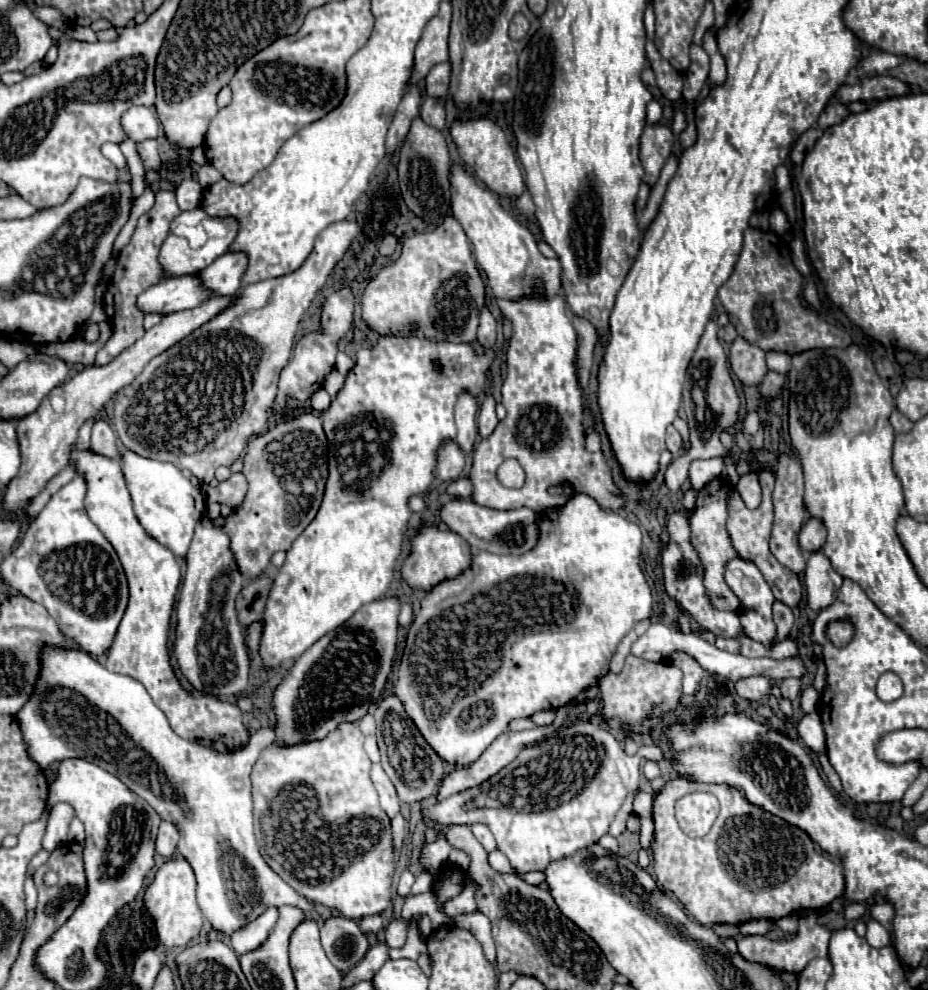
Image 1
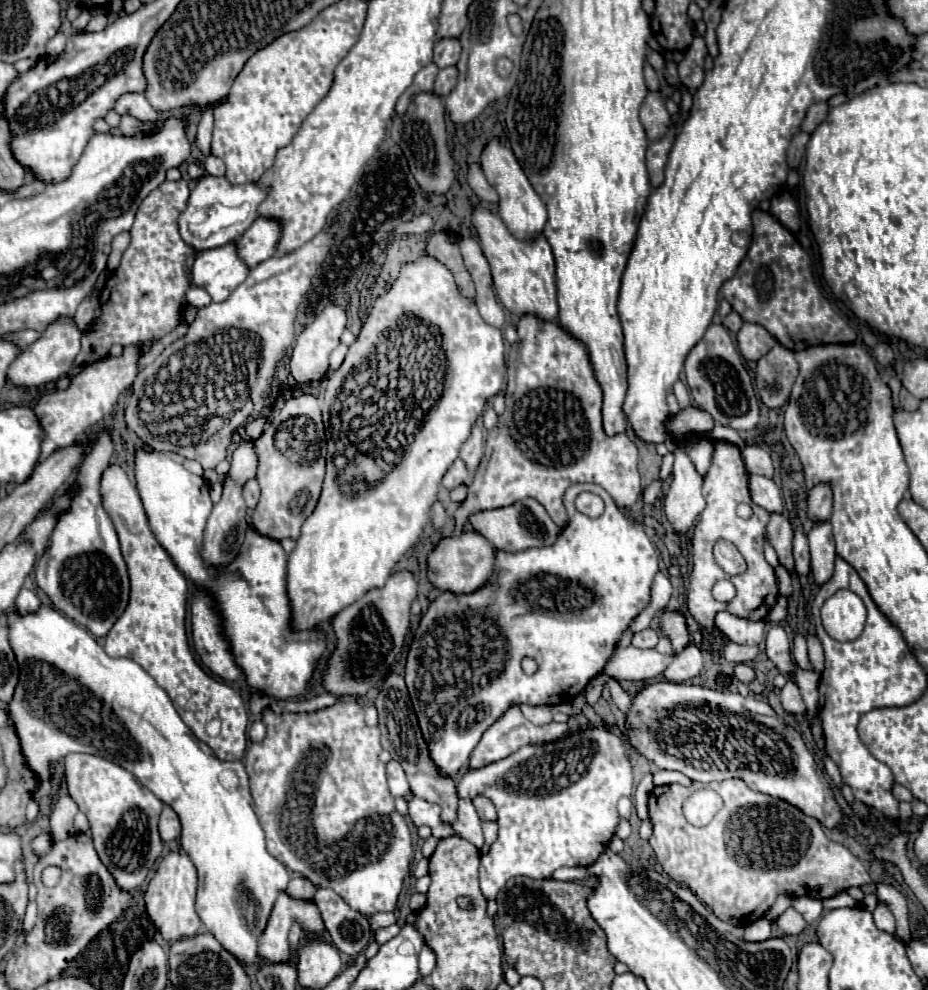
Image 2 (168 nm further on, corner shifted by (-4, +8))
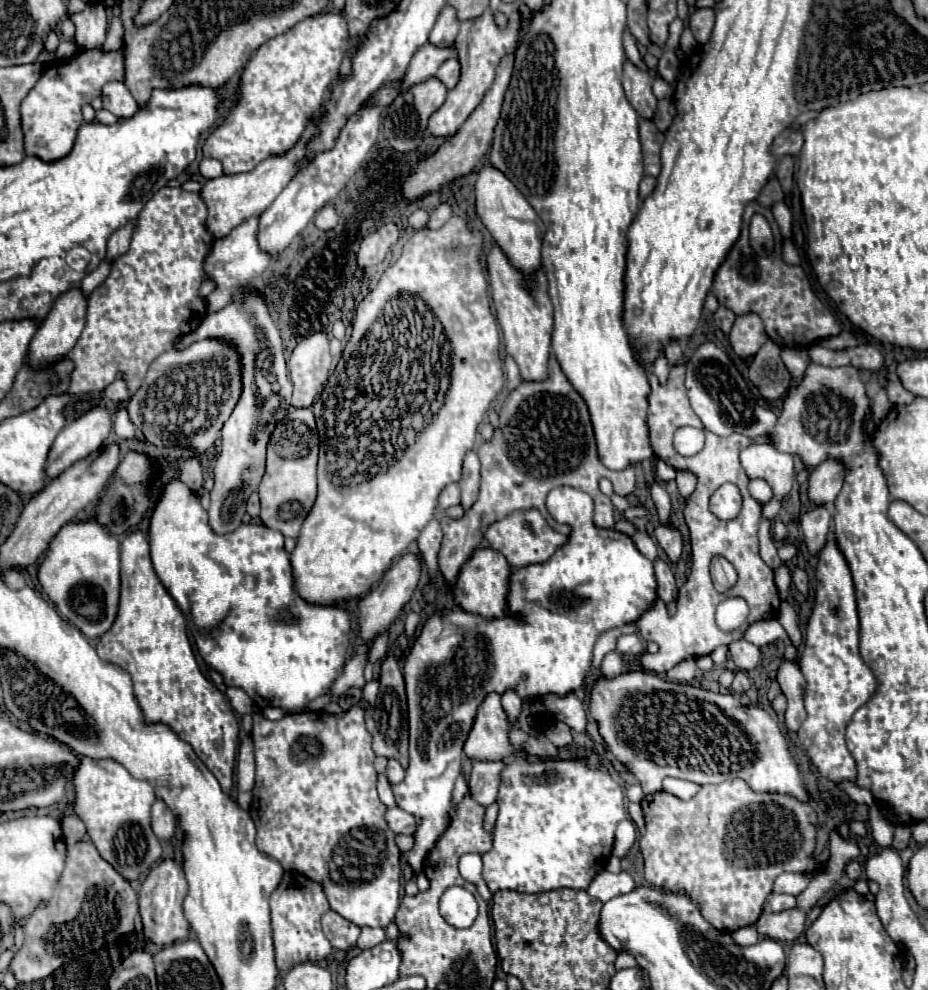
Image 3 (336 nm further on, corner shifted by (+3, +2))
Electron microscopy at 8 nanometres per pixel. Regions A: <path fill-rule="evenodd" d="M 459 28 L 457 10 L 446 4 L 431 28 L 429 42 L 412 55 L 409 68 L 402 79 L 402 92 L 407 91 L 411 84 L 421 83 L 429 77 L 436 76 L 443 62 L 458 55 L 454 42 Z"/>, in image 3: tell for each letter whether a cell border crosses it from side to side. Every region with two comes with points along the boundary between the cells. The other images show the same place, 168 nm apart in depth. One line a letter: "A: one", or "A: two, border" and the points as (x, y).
A: two, border (429, 42), (439, 46), (453, 44)

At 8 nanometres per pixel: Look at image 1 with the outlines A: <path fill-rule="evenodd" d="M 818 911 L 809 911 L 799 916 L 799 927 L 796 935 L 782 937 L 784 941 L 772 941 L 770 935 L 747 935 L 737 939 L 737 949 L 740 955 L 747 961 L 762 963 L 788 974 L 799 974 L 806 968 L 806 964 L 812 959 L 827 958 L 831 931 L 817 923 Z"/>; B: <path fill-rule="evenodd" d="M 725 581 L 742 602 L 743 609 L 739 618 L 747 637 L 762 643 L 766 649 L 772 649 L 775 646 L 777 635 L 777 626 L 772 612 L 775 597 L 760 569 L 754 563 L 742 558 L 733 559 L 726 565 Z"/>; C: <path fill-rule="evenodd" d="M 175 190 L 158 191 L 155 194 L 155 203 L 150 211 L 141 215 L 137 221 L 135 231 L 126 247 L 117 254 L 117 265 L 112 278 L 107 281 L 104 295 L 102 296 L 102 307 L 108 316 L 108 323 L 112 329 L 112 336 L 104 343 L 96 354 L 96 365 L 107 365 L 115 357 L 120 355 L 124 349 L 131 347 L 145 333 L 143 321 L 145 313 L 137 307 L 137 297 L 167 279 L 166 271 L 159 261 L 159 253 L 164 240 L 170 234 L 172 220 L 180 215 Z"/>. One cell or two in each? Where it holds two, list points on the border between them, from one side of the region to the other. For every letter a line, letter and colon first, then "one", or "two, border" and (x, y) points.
A: one
B: one
C: one

